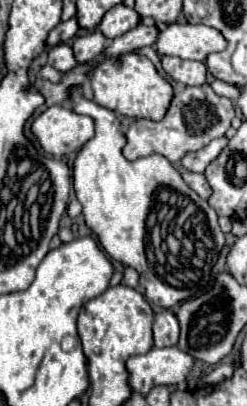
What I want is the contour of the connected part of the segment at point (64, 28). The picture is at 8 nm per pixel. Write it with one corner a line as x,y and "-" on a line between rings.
72,17
72,19
68,19
68,21
56,25
56,27
48,33
46,45
48,45
48,47
54,47
54,45
58,45
58,43
64,43
64,41
68,41
70,37
74,37
78,29
80,29
78,17

